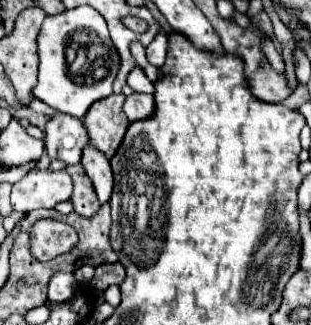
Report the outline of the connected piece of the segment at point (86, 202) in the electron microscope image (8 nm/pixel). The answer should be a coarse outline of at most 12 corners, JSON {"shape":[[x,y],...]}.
{"shape":[[67,165],[73,179],[75,213],[91,217],[99,209],[91,181],[81,165]]}

